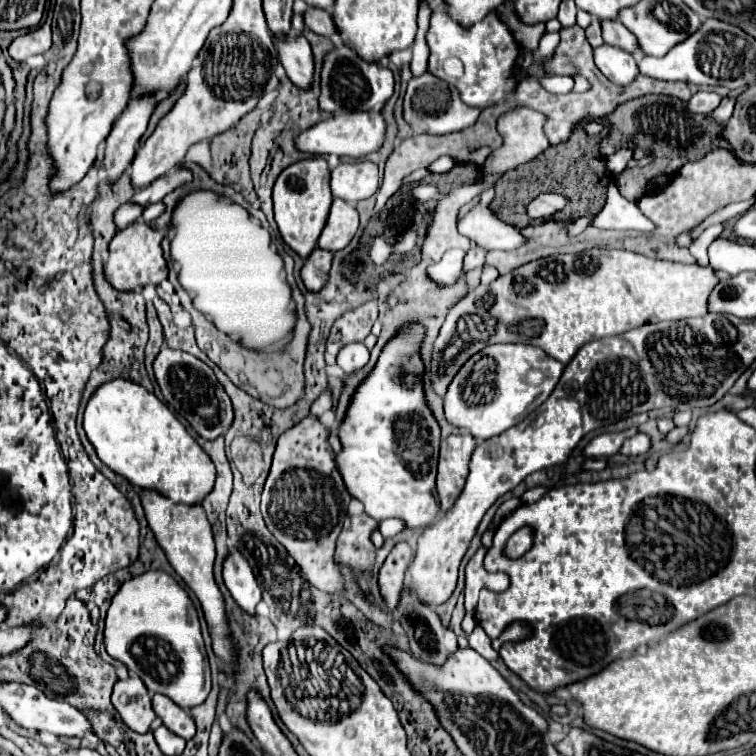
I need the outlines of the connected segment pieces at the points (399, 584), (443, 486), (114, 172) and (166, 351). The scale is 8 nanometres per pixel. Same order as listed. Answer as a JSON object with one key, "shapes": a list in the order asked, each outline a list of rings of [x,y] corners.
{"shapes":[[[[398,543],[390,555],[386,557],[384,565],[378,571],[378,587],[380,595],[386,601],[388,611],[396,611],[404,585],[406,585],[406,569],[412,561],[412,547],[408,543]]],[[[468,433],[450,435],[440,445],[436,491],[440,495],[442,513],[446,513],[454,505],[454,501],[464,489],[468,477],[468,463],[474,447],[476,447],[476,439]]],[[[132,97],[126,111],[114,123],[106,145],[104,145],[104,169],[108,181],[116,183],[120,175],[128,169],[136,155],[136,145],[146,131],[148,119],[154,111],[156,97]]],[[[164,345],[154,361],[154,375],[166,403],[178,415],[182,415],[200,437],[212,441],[230,429],[230,423],[234,421],[230,397],[226,395],[224,387],[218,383],[214,371],[204,361],[196,359],[186,351],[170,349]]]]}

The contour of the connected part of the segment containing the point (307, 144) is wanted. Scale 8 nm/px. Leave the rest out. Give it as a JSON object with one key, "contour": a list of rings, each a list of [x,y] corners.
{"contour":[[[352,111],[346,115],[334,115],[302,131],[298,139],[294,139],[294,147],[308,155],[338,155],[338,157],[358,159],[382,147],[384,129],[386,125],[384,125],[384,117],[380,111]]]}

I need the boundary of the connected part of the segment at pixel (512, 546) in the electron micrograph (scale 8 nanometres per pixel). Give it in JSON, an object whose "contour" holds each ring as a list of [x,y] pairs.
{"contour":[[[522,527],[518,529],[504,545],[504,555],[508,559],[520,559],[532,547],[532,529]]]}

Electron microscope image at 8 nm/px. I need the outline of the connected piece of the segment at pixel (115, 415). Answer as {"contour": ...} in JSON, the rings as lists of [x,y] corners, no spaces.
{"contour":[[[128,379],[102,383],[84,411],[84,431],[98,457],[134,487],[156,489],[174,503],[200,503],[214,487],[216,469],[174,413],[142,385]]]}

